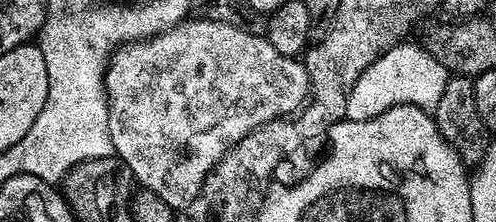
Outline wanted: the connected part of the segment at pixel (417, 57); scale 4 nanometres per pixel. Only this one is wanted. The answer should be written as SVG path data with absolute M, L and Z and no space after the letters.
M391 44L387 48L368 64L361 76L357 76L357 84L353 84L348 94L346 121L373 120L373 116L381 116L390 106L420 106L422 110L430 111L437 100L441 100L449 77L449 71L441 63L416 44Z

